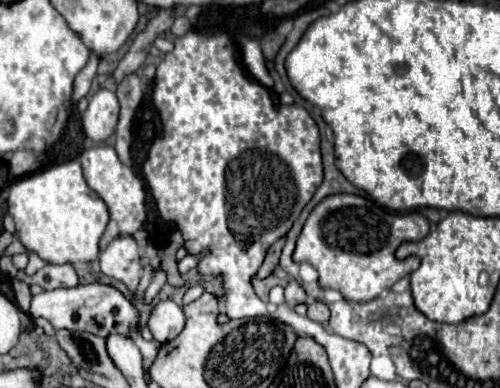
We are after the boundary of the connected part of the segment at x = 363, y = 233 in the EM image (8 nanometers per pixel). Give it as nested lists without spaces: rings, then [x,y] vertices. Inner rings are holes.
[[[332,195],[320,201],[316,209],[310,213],[310,217],[304,223],[304,229],[296,241],[294,249],[294,261],[296,263],[310,263],[316,267],[320,275],[320,287],[324,289],[336,289],[344,295],[348,301],[370,301],[378,297],[382,291],[390,289],[396,281],[402,277],[410,275],[412,271],[418,269],[420,259],[418,257],[408,257],[408,259],[396,259],[394,251],[398,249],[400,243],[404,241],[420,241],[428,235],[430,223],[424,215],[420,213],[392,213],[384,209],[382,205],[364,199],[360,195]]]

